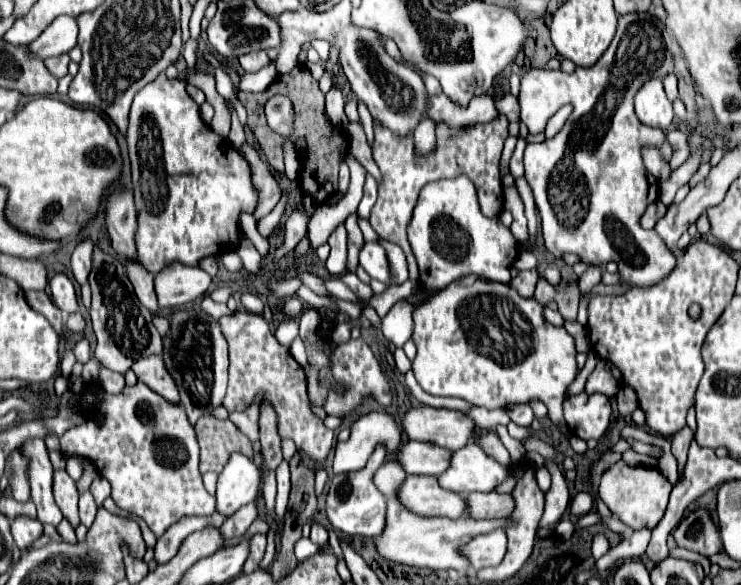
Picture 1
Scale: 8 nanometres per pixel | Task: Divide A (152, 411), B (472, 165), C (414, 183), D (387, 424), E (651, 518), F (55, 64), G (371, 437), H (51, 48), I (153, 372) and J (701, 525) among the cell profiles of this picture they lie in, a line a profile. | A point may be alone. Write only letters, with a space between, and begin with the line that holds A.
A
B C
D G
E
F
H
I
J

